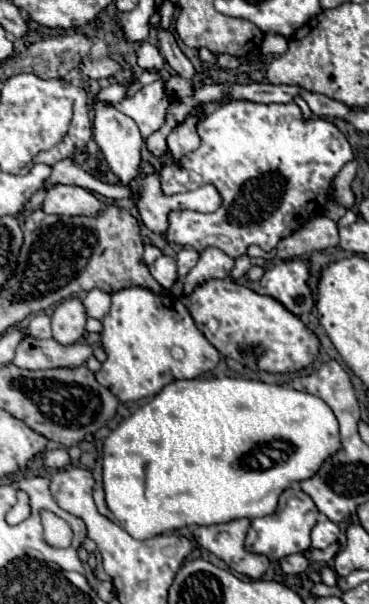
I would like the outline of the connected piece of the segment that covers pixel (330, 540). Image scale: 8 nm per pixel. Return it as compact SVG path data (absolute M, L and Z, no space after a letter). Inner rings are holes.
M324 520L324 522L318 522L314 528L312 528L312 548L328 548L330 544L334 544L338 540L338 526L330 520Z

